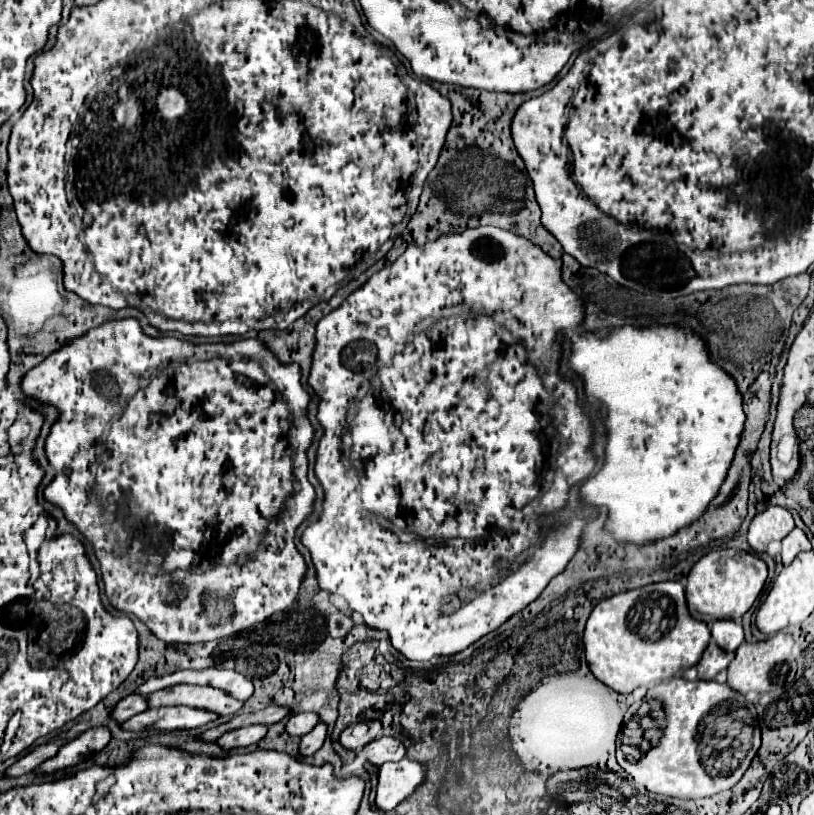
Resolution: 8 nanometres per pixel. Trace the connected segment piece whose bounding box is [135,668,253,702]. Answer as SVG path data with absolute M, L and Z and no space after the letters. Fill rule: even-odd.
M205 668L205 670L179 670L167 676L155 676L149 678L145 684L137 686L135 694L149 696L151 692L171 688L175 684L197 684L197 686L213 686L219 690L225 690L229 696L245 702L253 694L253 684L241 676L235 670L217 670L217 668Z

